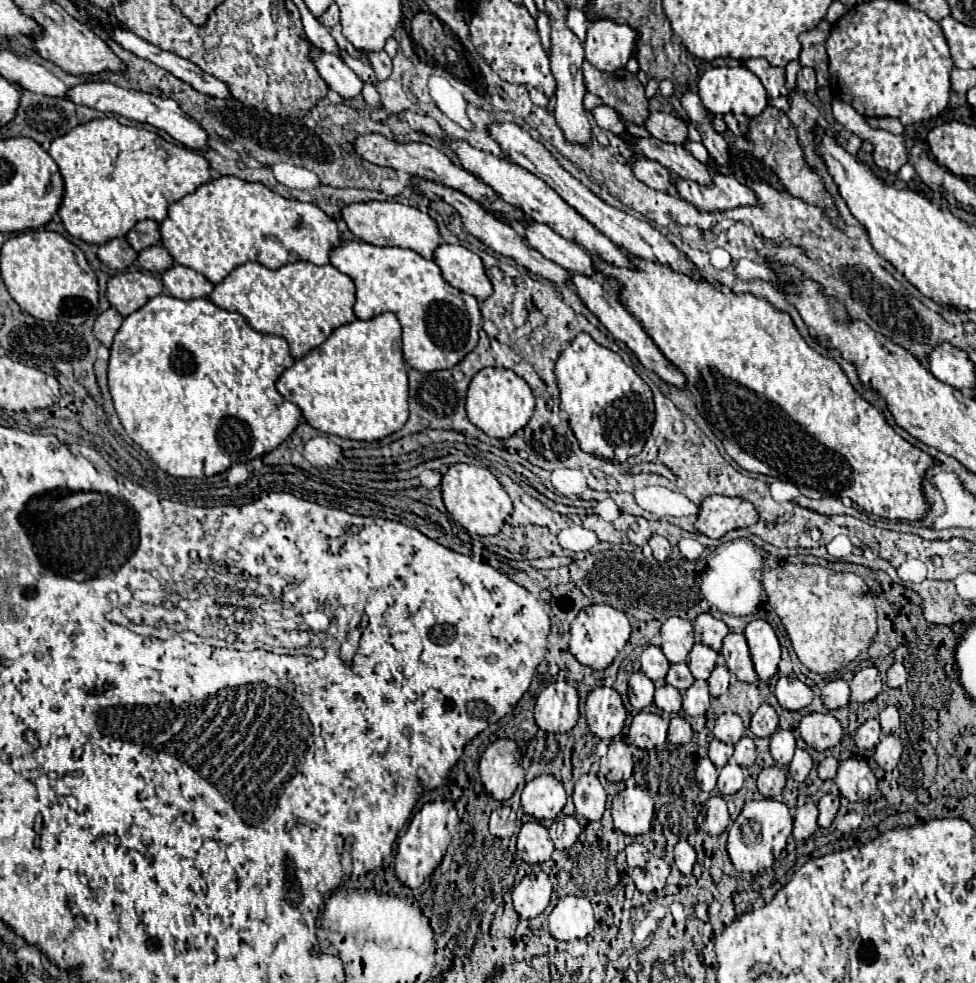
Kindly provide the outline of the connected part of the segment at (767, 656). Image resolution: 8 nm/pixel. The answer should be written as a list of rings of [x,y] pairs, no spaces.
[[[752,620],[744,628],[744,636],[750,648],[750,656],[760,680],[768,680],[778,672],[780,644],[766,620]]]

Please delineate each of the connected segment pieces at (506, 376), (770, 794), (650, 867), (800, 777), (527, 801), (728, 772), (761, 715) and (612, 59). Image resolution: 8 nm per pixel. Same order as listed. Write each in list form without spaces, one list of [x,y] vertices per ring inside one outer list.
[[[482,368],[468,384],[466,416],[490,438],[510,438],[522,430],[534,412],[534,394],[530,386],[506,368]]]
[[[778,766],[764,768],[758,774],[758,792],[764,798],[780,798],[784,784],[786,784],[786,774]]]
[[[650,858],[644,868],[634,868],[630,872],[636,888],[642,894],[662,890],[666,884],[666,876],[670,874],[670,866],[662,858]]]
[[[796,750],[790,766],[788,766],[788,774],[796,780],[796,782],[804,782],[808,772],[812,770],[812,758],[806,750]]]
[[[550,774],[536,776],[522,790],[522,810],[536,820],[554,820],[566,804],[566,790]]]
[[[728,762],[718,776],[718,790],[728,796],[728,794],[736,794],[744,784],[744,774],[742,768],[736,762]]]
[[[762,704],[754,714],[750,722],[750,730],[758,738],[768,738],[778,728],[778,714],[770,704]]]
[[[608,18],[594,20],[584,42],[586,60],[602,72],[624,68],[636,46],[636,30]]]

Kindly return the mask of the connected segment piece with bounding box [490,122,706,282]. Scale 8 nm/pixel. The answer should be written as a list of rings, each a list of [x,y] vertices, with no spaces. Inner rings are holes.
[[[504,122],[504,124],[492,124],[490,126],[490,134],[498,140],[498,144],[512,156],[512,160],[526,168],[528,172],[532,172],[534,176],[538,176],[540,180],[544,180],[552,190],[556,190],[574,210],[578,210],[588,222],[592,222],[602,234],[606,234],[614,244],[622,246],[624,250],[628,250],[632,256],[638,256],[642,260],[648,260],[648,262],[654,262],[654,264],[662,264],[662,266],[668,266],[672,268],[674,272],[678,274],[686,274],[686,276],[692,276],[692,280],[700,282],[700,280],[706,280],[696,268],[694,264],[686,258],[686,254],[682,250],[678,250],[660,230],[656,230],[654,226],[650,226],[648,222],[642,222],[642,220],[636,220],[632,218],[630,214],[618,210],[618,208],[612,208],[608,206],[606,202],[602,202],[598,196],[594,196],[586,186],[582,186],[574,176],[570,176],[554,158],[552,154],[540,144],[536,142],[528,132],[524,132],[518,124],[510,124],[510,122]]]

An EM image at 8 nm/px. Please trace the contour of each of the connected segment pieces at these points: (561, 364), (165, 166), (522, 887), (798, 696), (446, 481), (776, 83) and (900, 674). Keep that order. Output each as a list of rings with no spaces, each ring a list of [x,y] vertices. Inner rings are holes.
[[[582,332],[562,350],[560,358],[556,360],[554,374],[560,388],[560,410],[566,412],[568,424],[584,452],[612,460],[614,464],[622,464],[630,456],[642,452],[642,446],[648,440],[650,428],[654,424],[652,390],[628,364],[622,362],[622,358],[616,352],[600,346],[592,340],[590,334]]]
[[[96,118],[88,124],[80,124],[80,128],[72,128],[72,132],[52,140],[48,154],[58,164],[64,180],[64,198],[58,210],[64,228],[70,236],[96,246],[126,236],[126,232],[140,220],[150,218],[162,222],[172,202],[212,180],[206,158],[196,150],[166,142],[162,136],[146,128],[122,126],[116,118]]]
[[[534,870],[522,878],[512,890],[514,910],[520,918],[536,918],[542,914],[550,902],[552,884],[542,870]]]
[[[780,678],[774,696],[784,710],[802,710],[812,702],[812,690],[798,678]]]
[[[454,464],[442,476],[442,500],[450,516],[462,524],[470,534],[478,536],[494,536],[500,532],[502,524],[512,512],[512,500],[504,492],[502,484],[496,476],[482,468],[482,466],[468,466],[468,464]]]
[[[754,58],[754,60],[744,60],[744,66],[748,70],[752,70],[760,82],[764,84],[768,98],[778,98],[778,96],[786,96],[786,76],[784,76],[784,68],[774,68],[768,64],[768,60],[764,58]]]
[[[894,662],[886,674],[886,684],[890,688],[902,688],[906,684],[906,670],[900,662]]]

